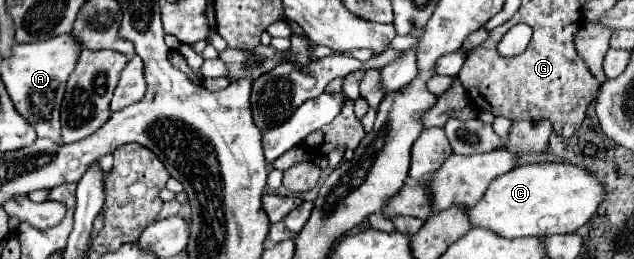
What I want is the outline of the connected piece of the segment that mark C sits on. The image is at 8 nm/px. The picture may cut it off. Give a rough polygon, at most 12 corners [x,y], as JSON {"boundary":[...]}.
{"boundary":[[574,164],[494,178],[468,210],[502,238],[570,234],[604,186]]}

